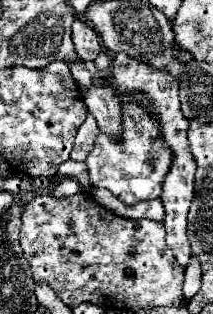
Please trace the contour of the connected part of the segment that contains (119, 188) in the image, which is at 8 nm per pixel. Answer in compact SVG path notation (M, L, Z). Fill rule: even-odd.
M122 102L124 132L120 138L110 138L100 134L96 138L94 150L86 158L90 184L96 188L108 188L120 202L134 206L140 200L158 198L162 192L164 176L170 168L170 150L160 138L158 122L136 102Z

